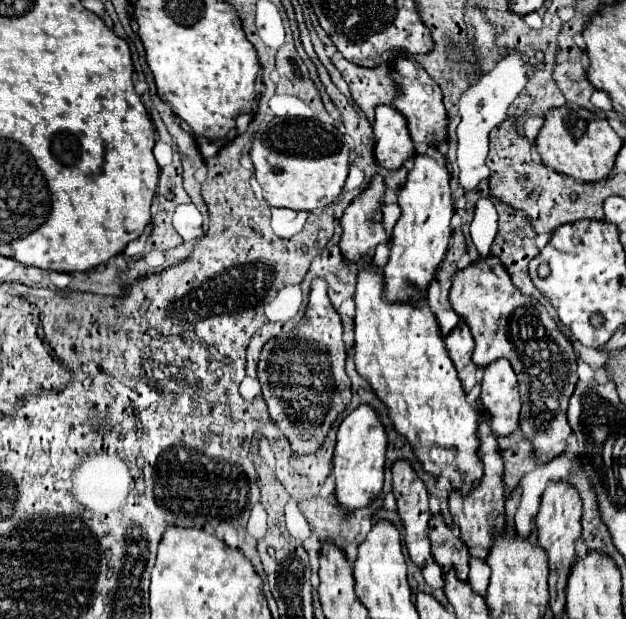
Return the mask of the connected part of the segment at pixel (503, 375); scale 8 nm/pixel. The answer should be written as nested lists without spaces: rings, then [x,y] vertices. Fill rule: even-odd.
[[[498,359],[484,369],[480,381],[480,395],[476,399],[476,409],[490,415],[490,427],[494,435],[510,435],[518,429],[520,399],[516,375],[508,359]]]

